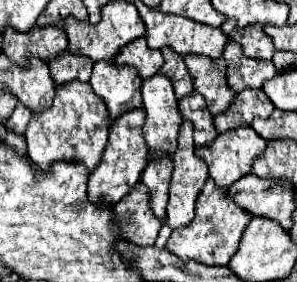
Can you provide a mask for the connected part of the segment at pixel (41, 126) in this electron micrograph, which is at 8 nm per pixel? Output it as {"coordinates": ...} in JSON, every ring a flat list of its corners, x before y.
{"coordinates":[[66,83,64,87,56,89,50,111,44,111,30,119,26,129,28,157,34,165,38,165,40,171,50,171,52,163,56,161,74,161,84,163,86,169,92,173,92,169,102,159,102,151,106,149,110,123,112,121,108,119,108,111,104,103,94,95,90,83]]}

